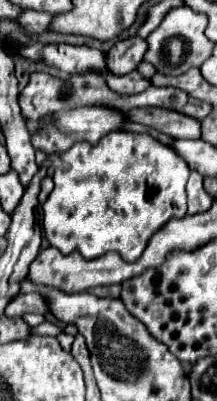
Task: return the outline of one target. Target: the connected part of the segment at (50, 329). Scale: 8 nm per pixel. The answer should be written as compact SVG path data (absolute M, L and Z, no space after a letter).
M44 321L44 323L40 323L38 327L32 327L30 333L32 333L32 335L52 335L52 337L56 337L56 335L60 333L60 329L58 329L54 323Z

